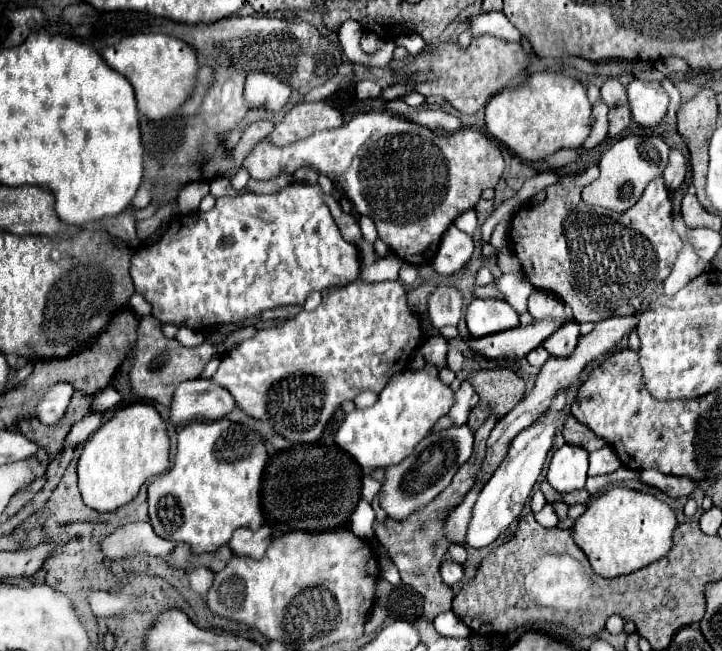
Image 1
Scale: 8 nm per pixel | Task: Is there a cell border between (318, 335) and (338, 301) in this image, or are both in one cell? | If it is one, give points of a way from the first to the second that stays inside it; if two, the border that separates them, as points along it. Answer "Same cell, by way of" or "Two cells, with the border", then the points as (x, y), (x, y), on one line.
Same cell, by way of (336, 330), (338, 319)

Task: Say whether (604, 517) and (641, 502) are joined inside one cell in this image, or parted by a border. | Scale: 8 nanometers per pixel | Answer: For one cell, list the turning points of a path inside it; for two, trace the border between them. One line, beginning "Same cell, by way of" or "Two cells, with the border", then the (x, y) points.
Same cell, by way of (623, 513)

